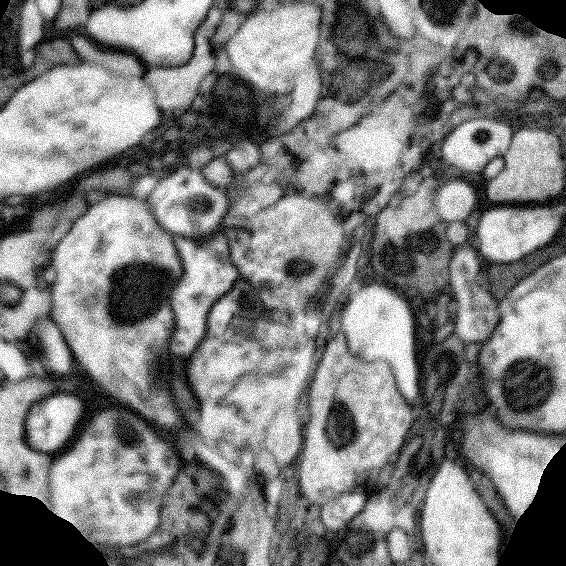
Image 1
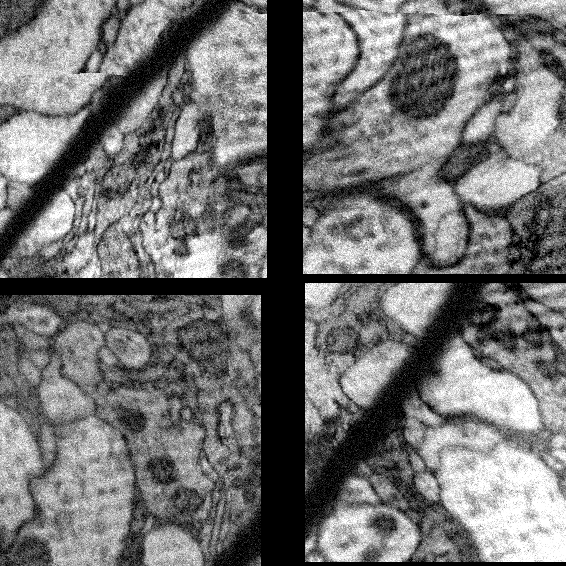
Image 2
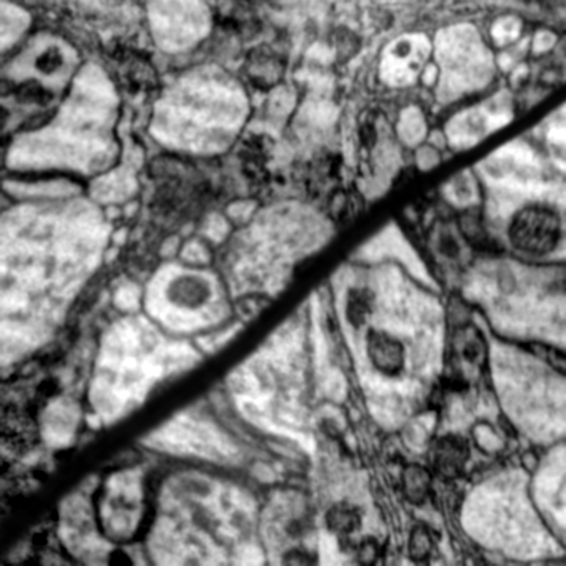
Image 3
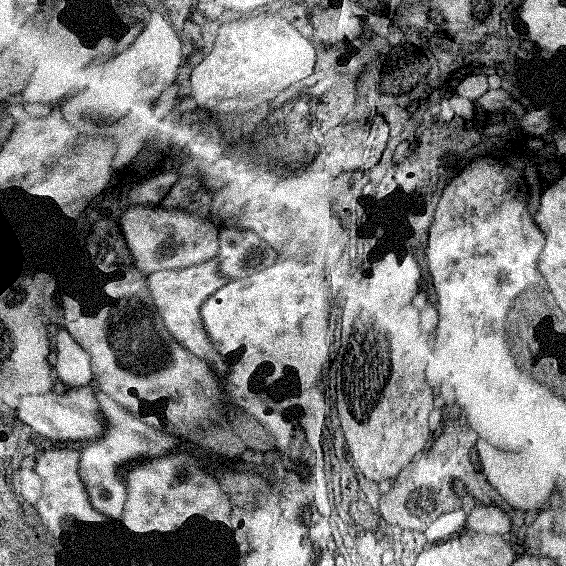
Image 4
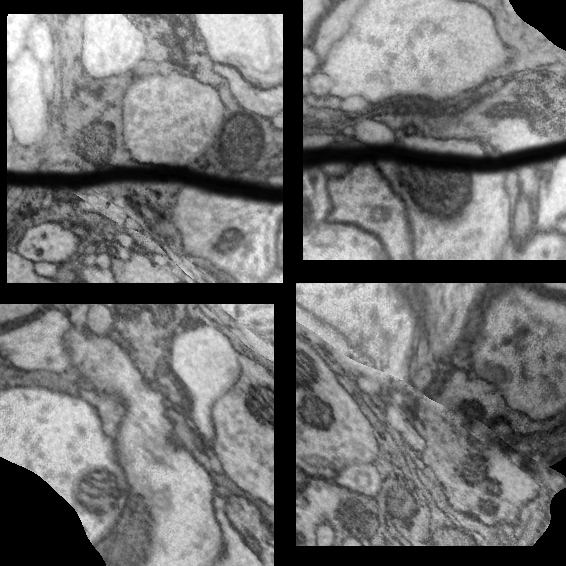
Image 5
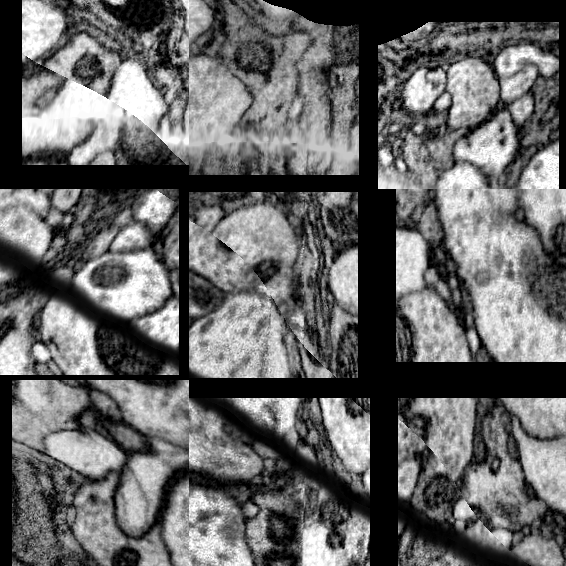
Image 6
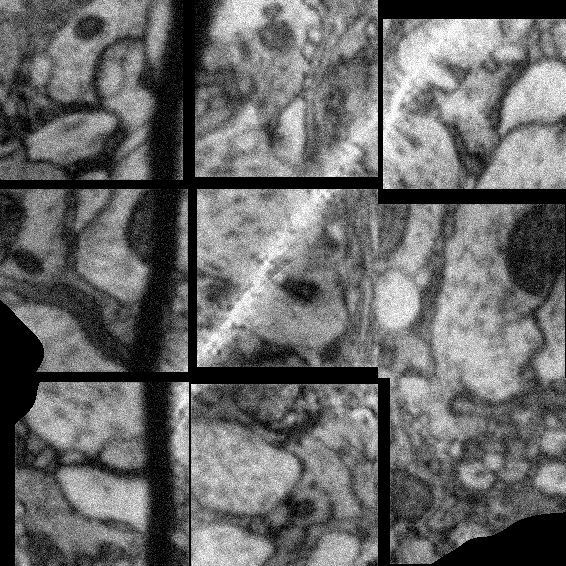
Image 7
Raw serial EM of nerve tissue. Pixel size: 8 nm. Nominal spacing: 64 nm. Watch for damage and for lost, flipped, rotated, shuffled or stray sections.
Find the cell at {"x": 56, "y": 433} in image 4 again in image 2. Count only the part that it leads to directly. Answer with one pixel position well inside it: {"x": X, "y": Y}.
{"x": 498, "y": 182}

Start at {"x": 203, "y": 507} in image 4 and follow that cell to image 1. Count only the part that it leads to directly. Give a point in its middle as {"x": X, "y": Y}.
{"x": 107, "y": 489}

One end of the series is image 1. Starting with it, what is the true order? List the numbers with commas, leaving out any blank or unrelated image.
1, 3, 5, 6, 2, 7, 4

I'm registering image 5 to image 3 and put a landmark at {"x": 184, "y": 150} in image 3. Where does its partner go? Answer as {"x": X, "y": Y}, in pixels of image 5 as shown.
{"x": 214, "y": 128}

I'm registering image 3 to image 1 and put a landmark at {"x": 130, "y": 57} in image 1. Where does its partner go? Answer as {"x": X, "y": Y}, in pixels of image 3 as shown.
{"x": 59, "y": 176}

